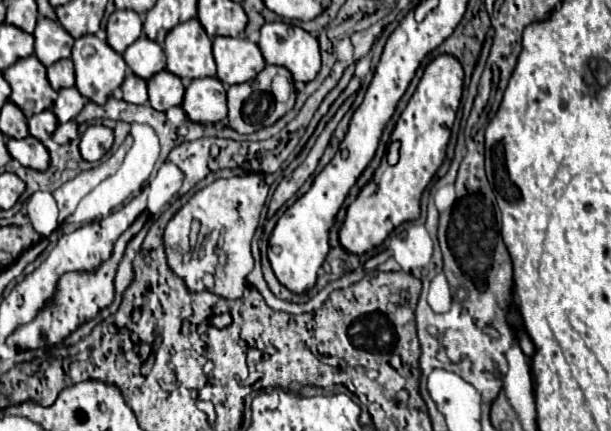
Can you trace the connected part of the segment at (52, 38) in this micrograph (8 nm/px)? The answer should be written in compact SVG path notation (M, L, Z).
M38 18L32 36L36 40L34 54L44 66L50 66L62 58L70 58L74 38L58 22L50 18Z

